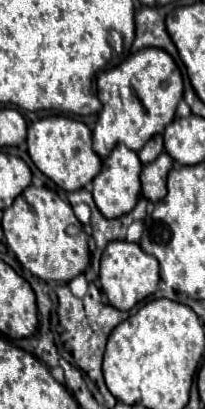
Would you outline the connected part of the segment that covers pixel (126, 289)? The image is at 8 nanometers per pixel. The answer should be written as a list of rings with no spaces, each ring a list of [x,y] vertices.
[[[111,241],[101,257],[101,271],[99,271],[101,289],[105,291],[109,303],[121,311],[133,309],[137,303],[153,295],[161,287],[159,277],[159,263],[155,257],[147,255],[137,243],[129,241]]]

